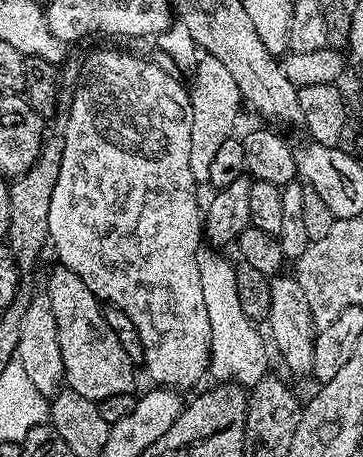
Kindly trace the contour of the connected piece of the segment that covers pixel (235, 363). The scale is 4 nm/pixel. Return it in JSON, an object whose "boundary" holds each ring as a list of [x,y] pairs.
{"boundary":[[[202,249],[197,255],[200,270],[200,287],[203,288],[204,307],[208,310],[210,340],[209,374],[222,383],[235,383],[245,388],[253,388],[267,376],[269,344],[259,331],[261,329],[241,310],[240,299],[236,294],[235,264],[218,255],[217,250]]]}

